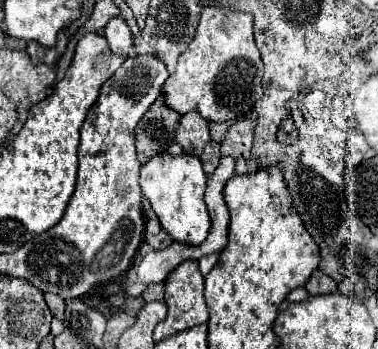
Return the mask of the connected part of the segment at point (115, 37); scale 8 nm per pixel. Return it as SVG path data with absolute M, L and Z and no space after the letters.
M114 17L112 21L108 21L108 25L104 27L104 37L108 39L108 47L112 53L128 57L132 47L132 33L122 17Z

